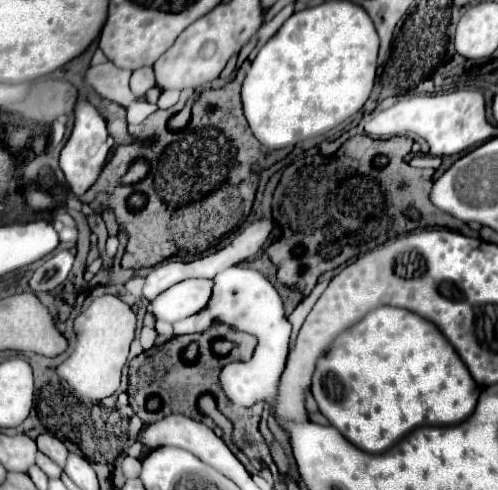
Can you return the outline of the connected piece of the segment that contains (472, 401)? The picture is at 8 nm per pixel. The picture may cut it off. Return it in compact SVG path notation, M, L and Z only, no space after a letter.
M382 306L366 314L366 318L350 330L344 330L332 342L330 350L318 358L312 376L312 396L320 412L346 440L364 452L378 454L394 446L418 426L450 426L464 422L476 408L480 388L458 358L456 350L432 322L426 322L410 310Z

